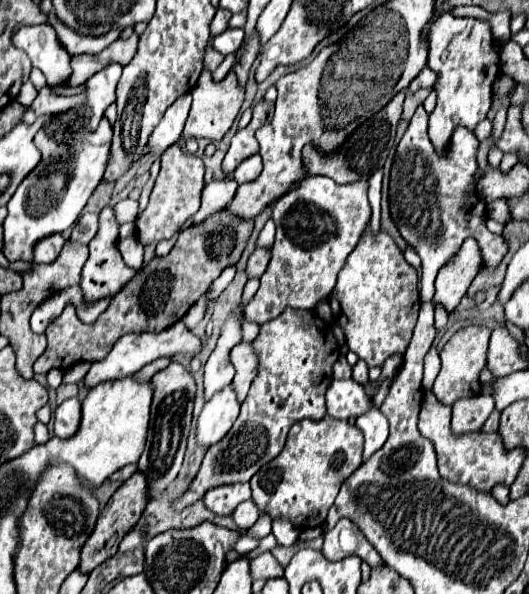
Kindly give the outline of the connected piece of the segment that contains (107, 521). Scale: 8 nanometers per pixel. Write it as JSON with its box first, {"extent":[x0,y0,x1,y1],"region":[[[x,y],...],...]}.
{"extent":[79,470,147,574],"region":[[[137,470],[129,480],[125,480],[119,486],[119,490],[109,498],[107,506],[101,510],[99,520],[97,520],[97,526],[95,526],[91,538],[87,540],[87,544],[83,546],[79,568],[89,574],[93,568],[97,568],[99,564],[103,564],[107,558],[115,556],[117,546],[119,546],[119,540],[131,530],[131,526],[137,524],[137,520],[141,518],[145,506],[147,506],[147,480],[145,480],[143,472]]]}

